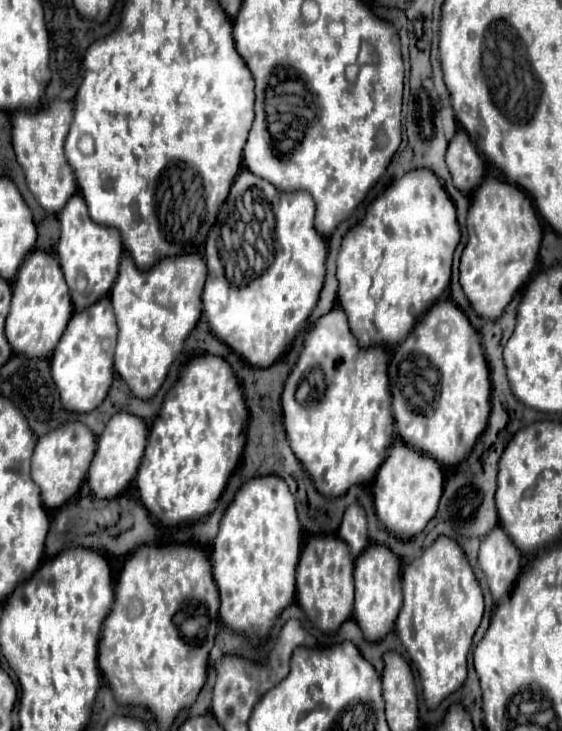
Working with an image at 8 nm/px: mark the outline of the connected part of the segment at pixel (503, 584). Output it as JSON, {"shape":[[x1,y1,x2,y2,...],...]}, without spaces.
{"shape":[[499,524,481,538,479,566,487,576,493,600,499,602,513,588,521,568,521,550]]}

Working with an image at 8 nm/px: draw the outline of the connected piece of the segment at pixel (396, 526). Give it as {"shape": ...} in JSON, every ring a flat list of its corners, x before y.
{"shape":[[397,440,391,444,385,462,379,466,373,480,373,500,379,522,397,538,417,536,433,518,443,494,445,474,441,464,421,450]]}

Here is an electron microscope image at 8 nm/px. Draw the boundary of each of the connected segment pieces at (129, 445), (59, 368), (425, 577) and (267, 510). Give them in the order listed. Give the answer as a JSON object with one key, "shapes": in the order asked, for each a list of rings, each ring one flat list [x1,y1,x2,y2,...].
{"shapes":[[[129,412,113,414,103,434,97,440,97,450,95,450,91,468,87,472,87,484,91,492,97,498,113,498,121,494,131,482,131,478,137,474,137,466,145,450,145,444,147,444,147,426,143,418,137,418,135,414,129,414]],[[101,298,93,306,73,312,51,356,53,382,67,410,91,412,103,402,113,380,115,340,117,340,117,324,115,324,115,314,113,314,113,306,109,298]],[[439,536,403,570,403,606,395,622,411,662,417,666,429,708,455,692,467,678,467,654,483,618,483,590,463,548,449,536]],[[257,476,245,482,227,506,211,548,223,622,251,640,267,638,281,610,293,600,299,552,301,524,285,480,279,476]]]}

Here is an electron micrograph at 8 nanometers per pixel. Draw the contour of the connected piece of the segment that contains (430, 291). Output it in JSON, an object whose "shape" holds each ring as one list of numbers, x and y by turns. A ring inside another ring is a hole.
{"shape":[[429,168,409,170,369,204,365,218,343,236,337,256,339,304,349,316,351,330,357,334,361,346,387,346,407,338,417,318,445,294,459,238,461,232,453,200]]}

